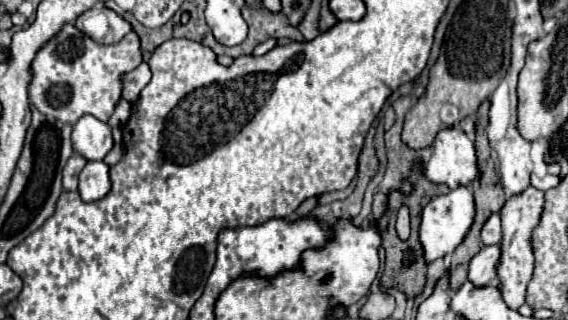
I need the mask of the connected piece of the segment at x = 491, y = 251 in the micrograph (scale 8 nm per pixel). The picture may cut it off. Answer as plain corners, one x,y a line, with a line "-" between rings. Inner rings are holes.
500,245
482,247
482,251
470,261
468,267
468,281
474,283
474,287
486,287
496,277
496,263
500,257

